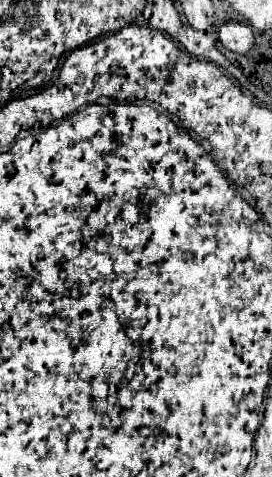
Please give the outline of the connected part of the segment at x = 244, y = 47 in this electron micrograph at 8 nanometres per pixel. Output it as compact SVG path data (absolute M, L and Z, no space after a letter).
M228 21L228 23L222 23L218 27L218 37L220 37L220 43L234 51L234 53L240 53L240 55L246 55L254 49L256 45L256 39L254 39L254 33L252 33L252 27L242 23L242 21Z

